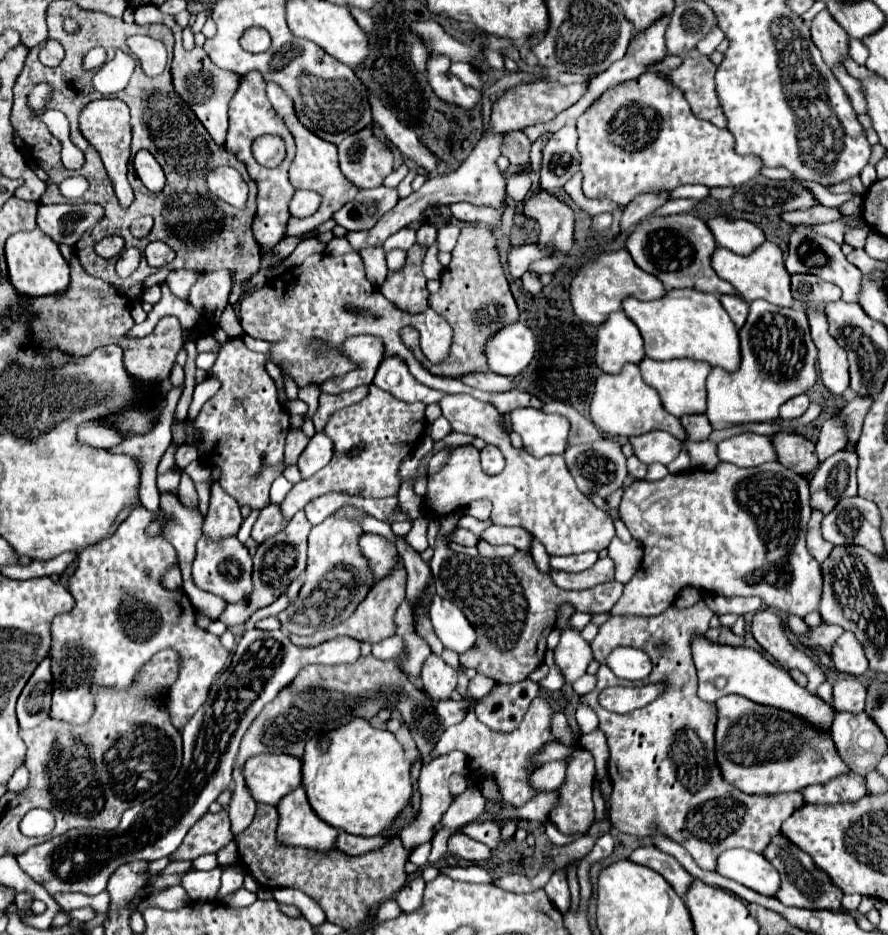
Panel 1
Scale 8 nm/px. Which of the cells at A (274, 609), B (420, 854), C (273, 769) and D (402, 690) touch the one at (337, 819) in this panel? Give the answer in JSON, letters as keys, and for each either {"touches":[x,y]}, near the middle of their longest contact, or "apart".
{"A":"apart","B":"apart","C":{"touches":[300,772]},"D":{"touches":[331,730]}}

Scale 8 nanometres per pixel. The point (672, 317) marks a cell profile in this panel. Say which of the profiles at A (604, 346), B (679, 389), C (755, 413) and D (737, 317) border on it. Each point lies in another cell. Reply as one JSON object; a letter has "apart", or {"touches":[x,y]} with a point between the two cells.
{"A":{"touches":[637,329]},"B":{"touches":[678,359]},"C":{"touches":[740,357]},"D":{"touches":[727,313]}}

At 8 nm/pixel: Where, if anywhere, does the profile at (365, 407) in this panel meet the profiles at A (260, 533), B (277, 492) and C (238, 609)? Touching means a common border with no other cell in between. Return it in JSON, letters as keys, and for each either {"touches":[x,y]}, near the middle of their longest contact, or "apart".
{"A":{"touches":[282,513]},"B":{"touches":[287,494]},"C":{"touches":[295,513]}}

